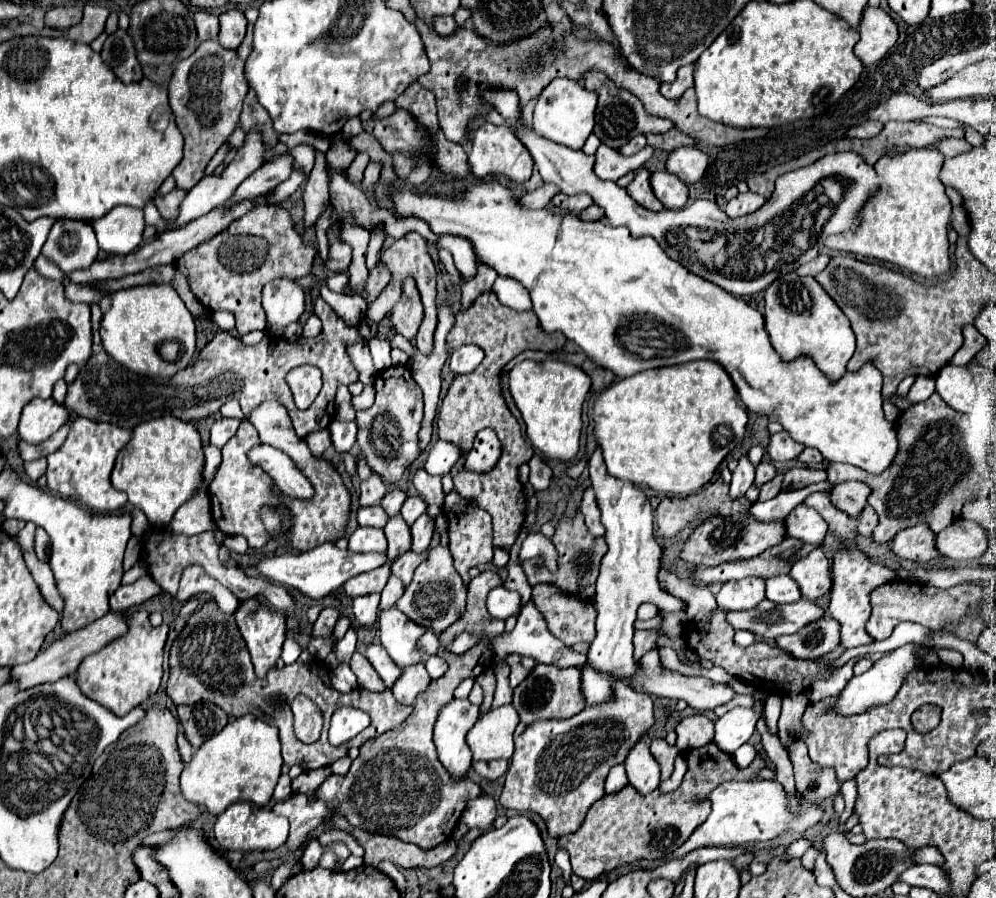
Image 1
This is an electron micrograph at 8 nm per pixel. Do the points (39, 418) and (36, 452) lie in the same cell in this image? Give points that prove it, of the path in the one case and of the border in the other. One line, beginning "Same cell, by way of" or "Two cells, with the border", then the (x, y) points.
Two cells, with the border (19, 438), (23, 439), (27, 445), (42, 444), (57, 430), (60, 430), (65, 424), (69, 423)

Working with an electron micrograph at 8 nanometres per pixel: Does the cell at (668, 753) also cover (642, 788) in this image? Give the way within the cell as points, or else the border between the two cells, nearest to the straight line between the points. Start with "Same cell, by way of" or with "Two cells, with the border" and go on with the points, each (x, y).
Two cells, with the border (647, 740), (647, 743), (649, 745), (649, 752), (653, 755), (653, 758), (655, 758), (655, 760), (659, 763), (660, 766), (660, 781)

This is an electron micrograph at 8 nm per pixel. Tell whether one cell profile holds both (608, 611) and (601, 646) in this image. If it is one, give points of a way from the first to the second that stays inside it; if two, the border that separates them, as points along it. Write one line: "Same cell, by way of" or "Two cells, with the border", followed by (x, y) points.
Same cell, by way of (606, 629)

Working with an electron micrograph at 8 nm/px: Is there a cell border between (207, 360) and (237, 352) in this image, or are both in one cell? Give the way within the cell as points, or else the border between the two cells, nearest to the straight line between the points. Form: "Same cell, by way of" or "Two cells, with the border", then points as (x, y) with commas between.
Same cell, by way of (223, 354)

